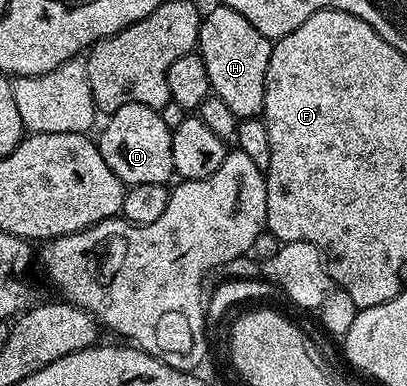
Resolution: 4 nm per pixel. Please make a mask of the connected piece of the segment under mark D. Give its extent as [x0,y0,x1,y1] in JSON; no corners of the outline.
[96,104,175,185]

